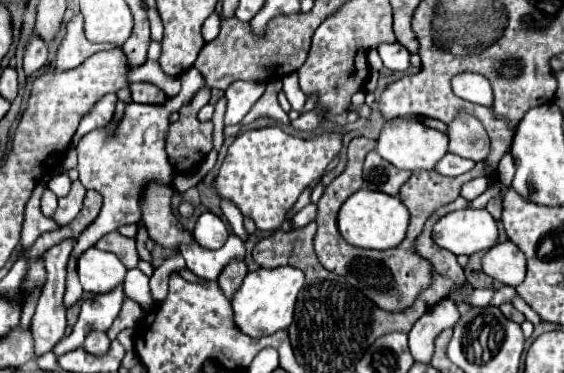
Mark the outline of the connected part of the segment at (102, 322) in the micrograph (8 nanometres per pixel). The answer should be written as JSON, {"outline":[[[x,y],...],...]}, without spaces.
{"outline":[[[117,286],[111,292],[85,300],[81,304],[81,314],[77,324],[73,326],[73,332],[55,344],[53,354],[61,356],[65,352],[71,352],[73,348],[83,346],[85,336],[93,330],[99,330],[99,332],[109,330],[109,326],[113,324],[113,320],[121,310],[121,304],[123,304],[123,286]]]}

